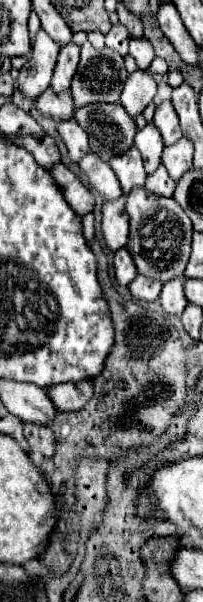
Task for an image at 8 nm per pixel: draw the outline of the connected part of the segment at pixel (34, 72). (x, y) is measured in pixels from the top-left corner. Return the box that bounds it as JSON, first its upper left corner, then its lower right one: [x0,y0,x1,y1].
[19,28,59,100]

